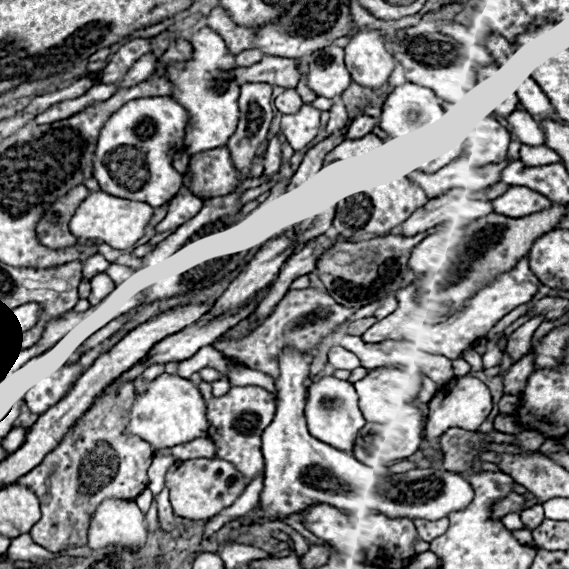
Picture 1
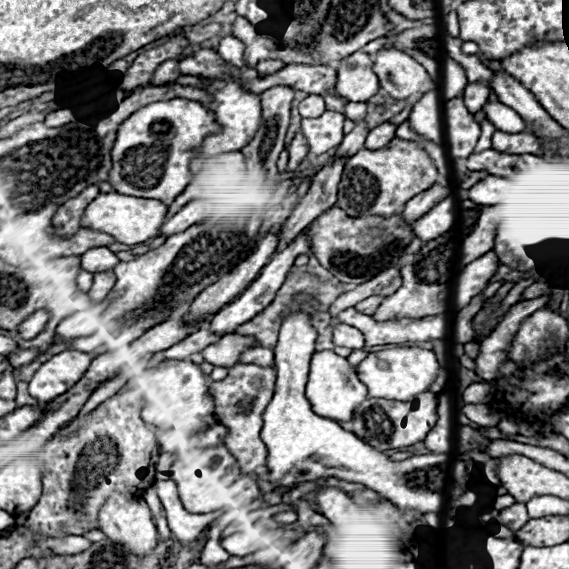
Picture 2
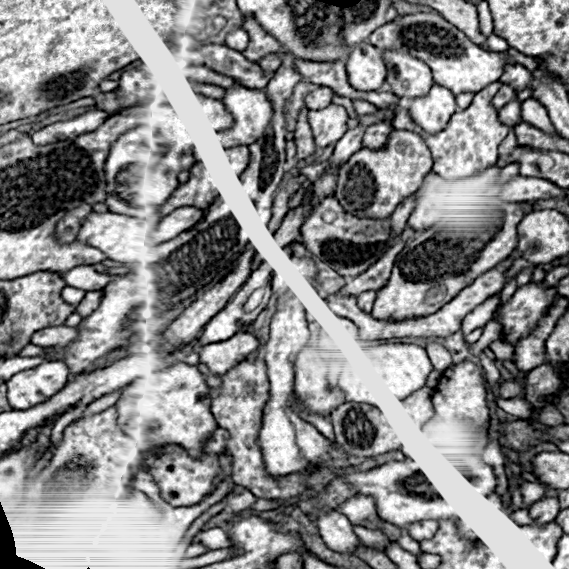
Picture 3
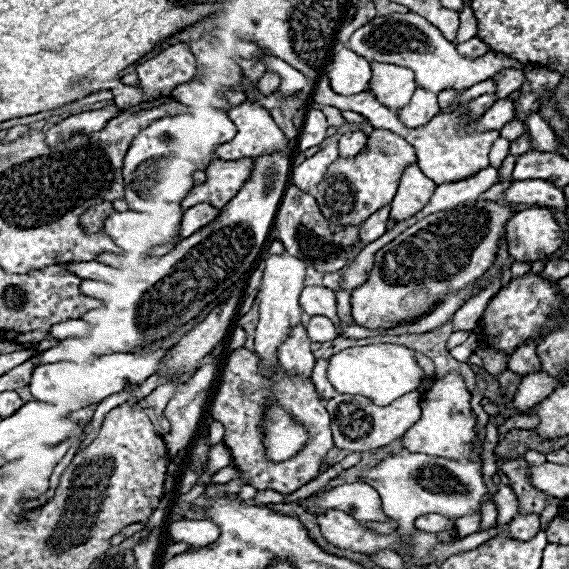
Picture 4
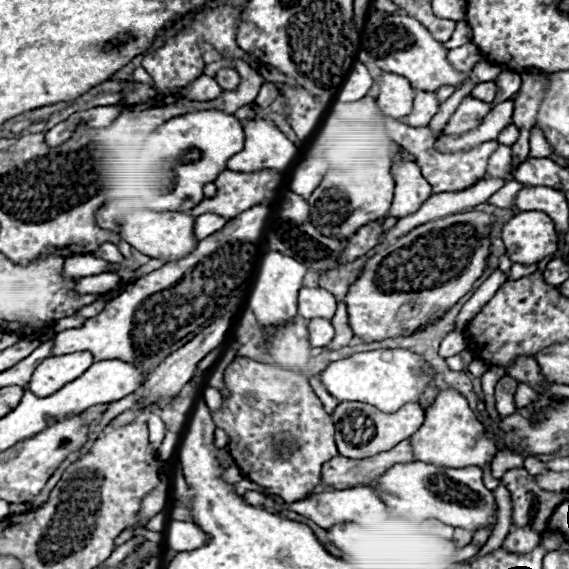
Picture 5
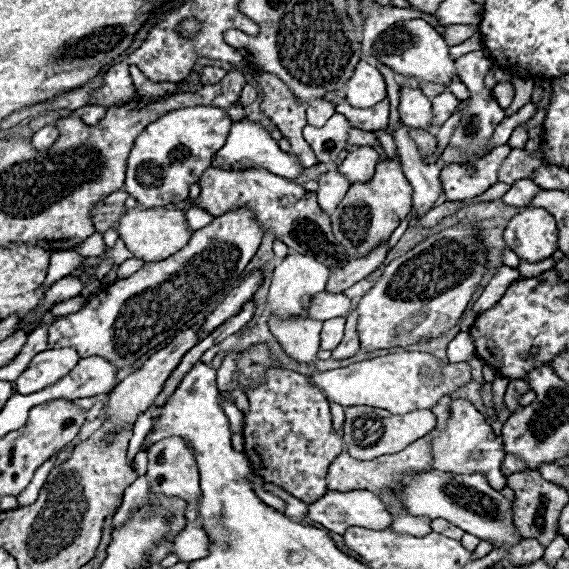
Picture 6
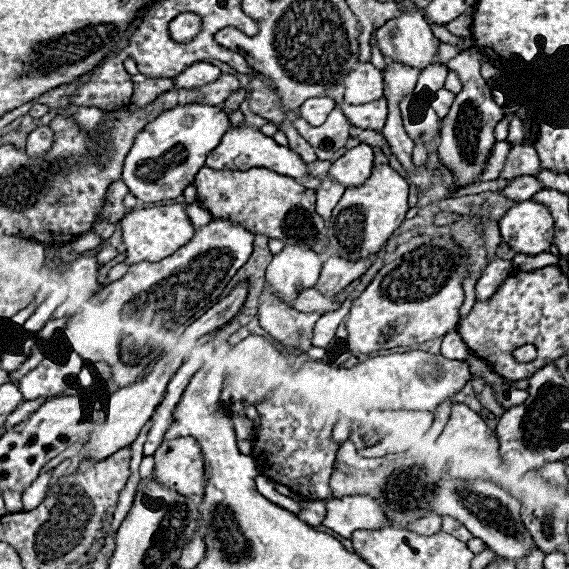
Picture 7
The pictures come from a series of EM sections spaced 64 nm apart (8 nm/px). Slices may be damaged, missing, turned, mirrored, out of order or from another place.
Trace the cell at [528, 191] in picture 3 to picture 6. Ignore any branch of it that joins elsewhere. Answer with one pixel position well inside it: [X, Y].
[561, 204]

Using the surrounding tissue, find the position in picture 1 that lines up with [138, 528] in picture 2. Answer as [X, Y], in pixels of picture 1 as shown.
[133, 539]

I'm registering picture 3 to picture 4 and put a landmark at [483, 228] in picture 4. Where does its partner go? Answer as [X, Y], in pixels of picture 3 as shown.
[492, 228]

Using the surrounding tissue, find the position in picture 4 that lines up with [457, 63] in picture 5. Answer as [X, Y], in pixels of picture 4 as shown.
[461, 59]

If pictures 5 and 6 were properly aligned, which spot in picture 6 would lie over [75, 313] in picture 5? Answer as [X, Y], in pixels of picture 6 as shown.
[62, 309]

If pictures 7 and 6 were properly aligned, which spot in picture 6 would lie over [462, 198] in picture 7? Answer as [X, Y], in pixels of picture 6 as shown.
[467, 200]

